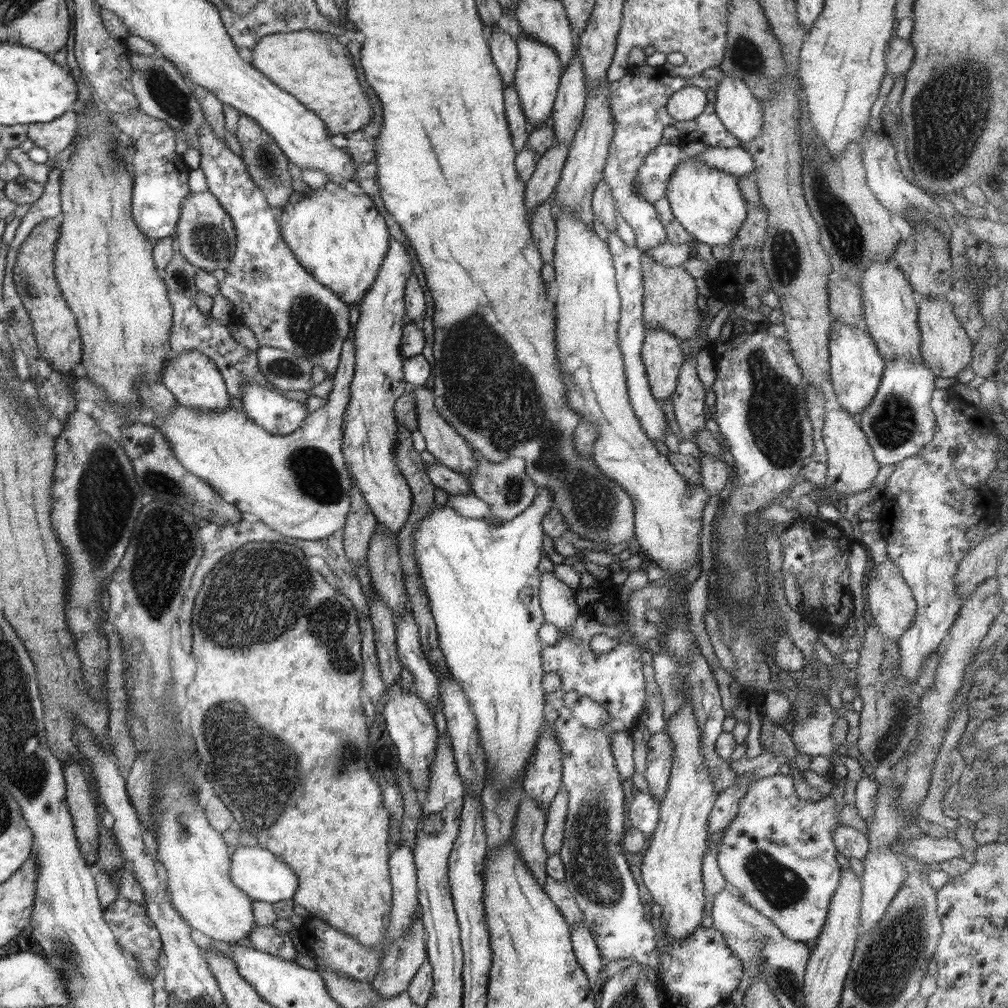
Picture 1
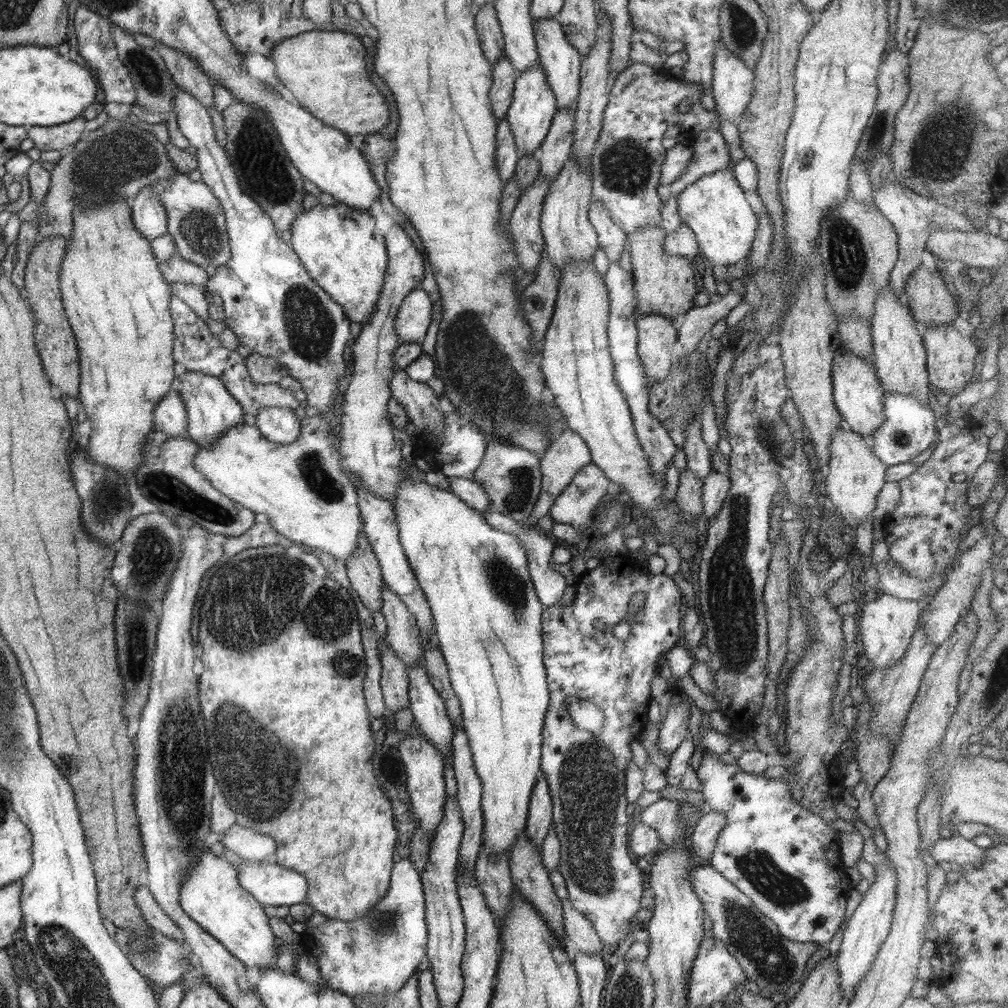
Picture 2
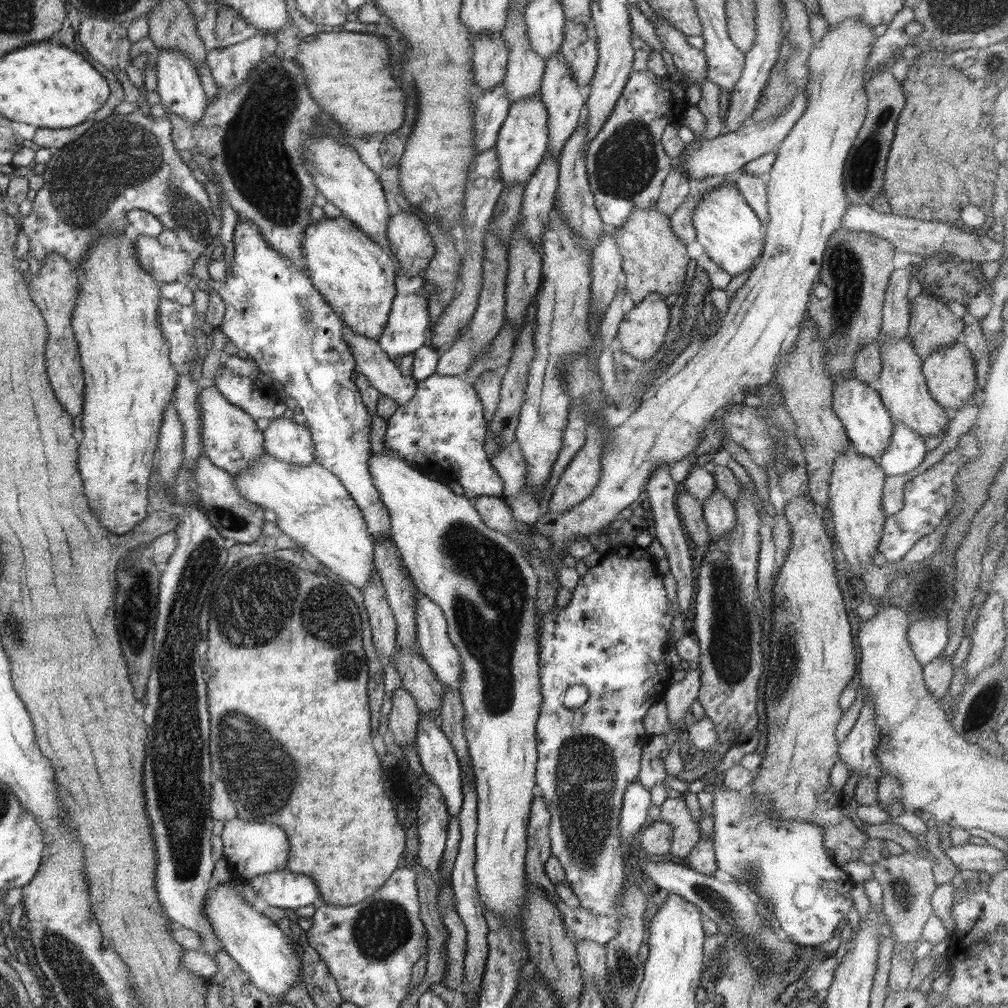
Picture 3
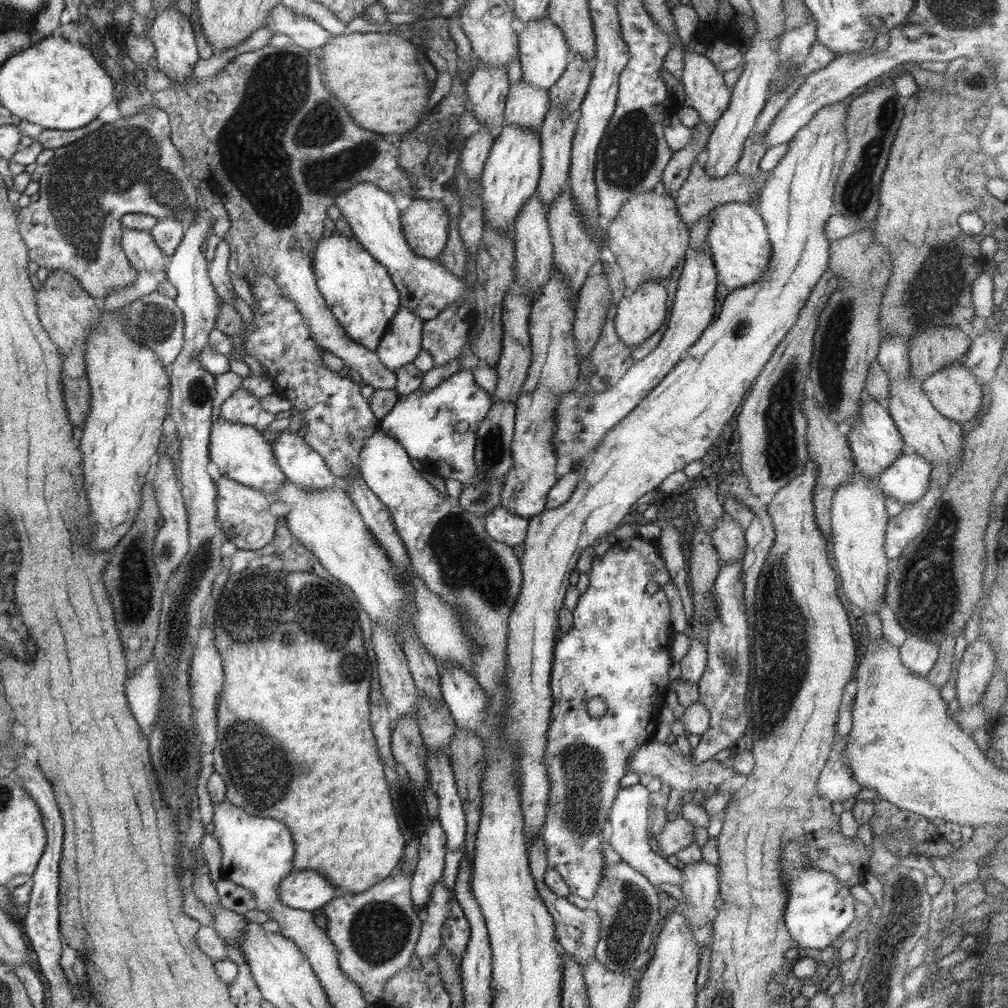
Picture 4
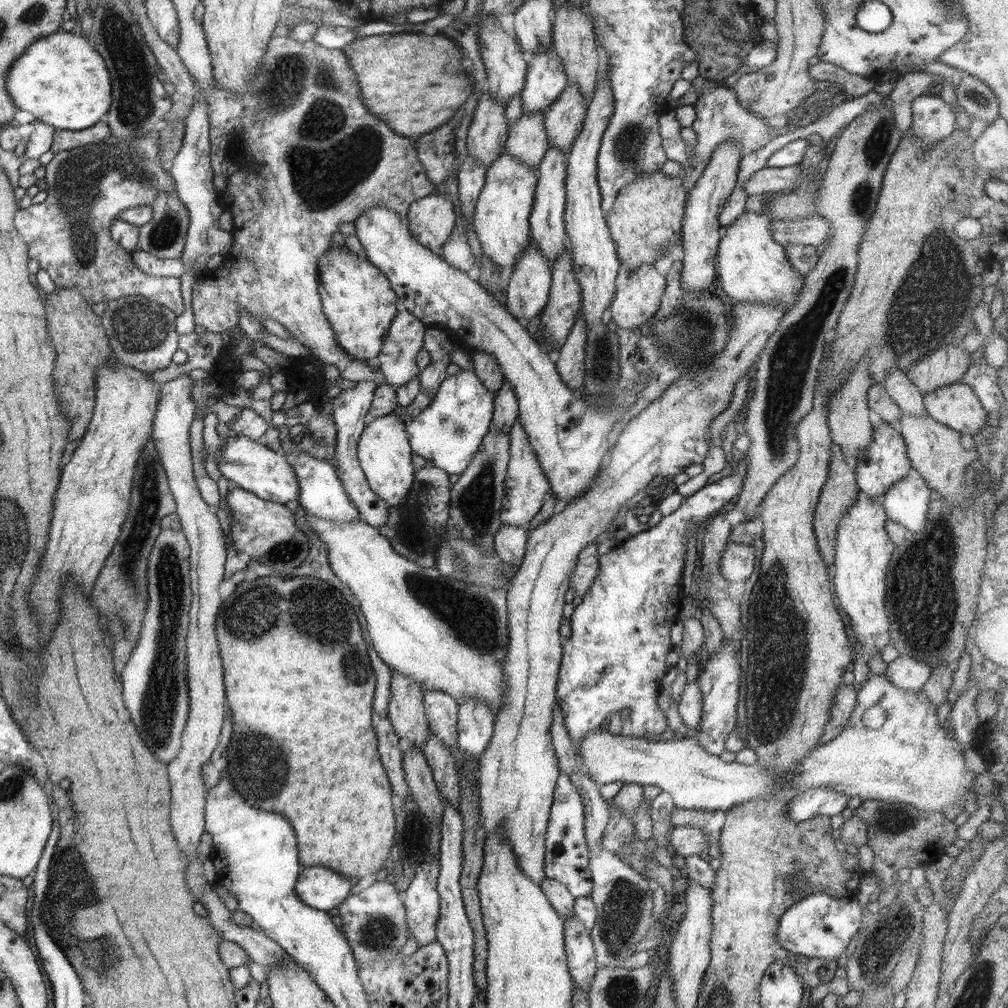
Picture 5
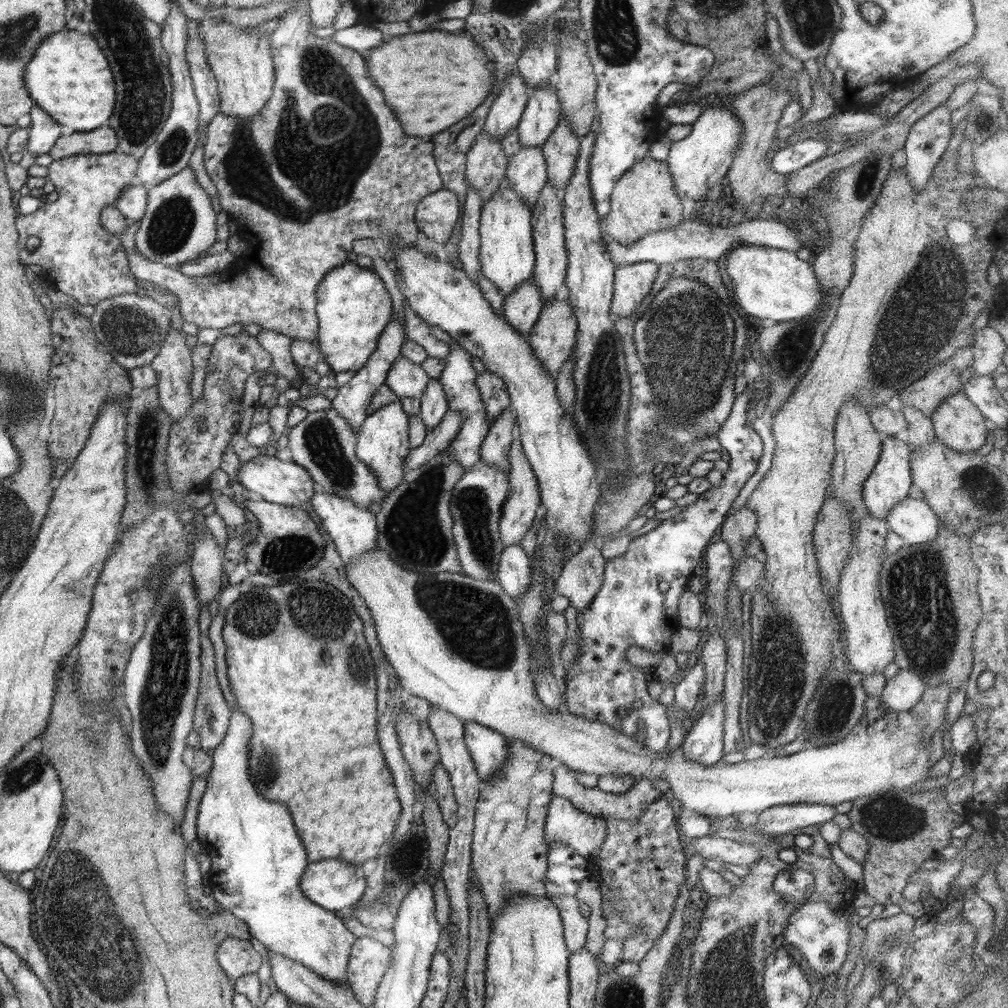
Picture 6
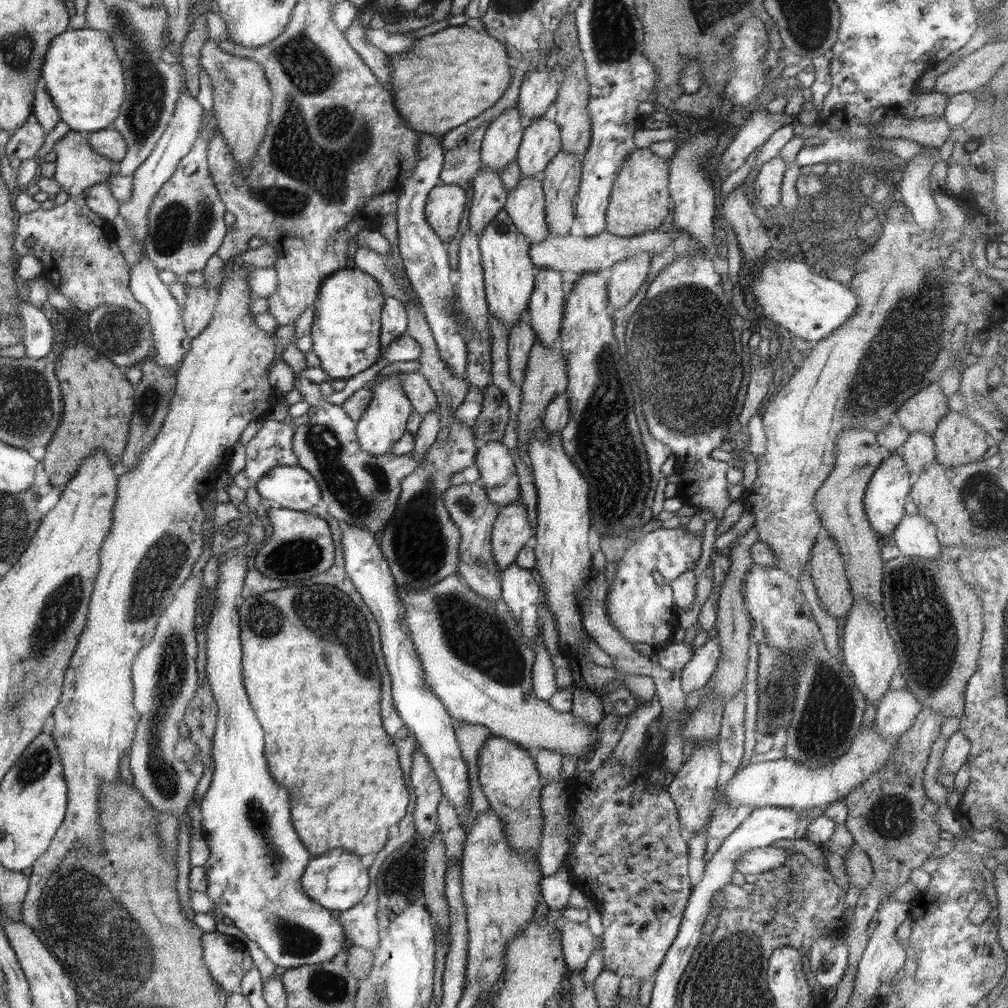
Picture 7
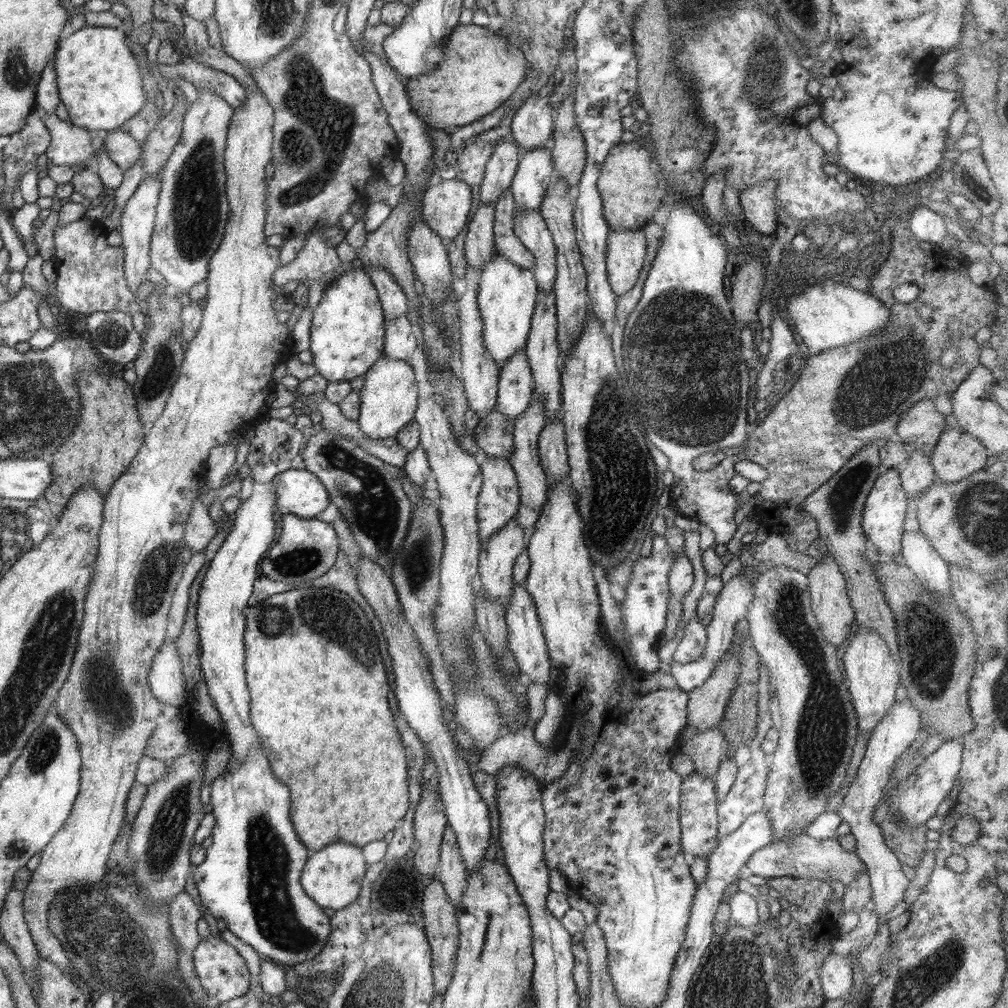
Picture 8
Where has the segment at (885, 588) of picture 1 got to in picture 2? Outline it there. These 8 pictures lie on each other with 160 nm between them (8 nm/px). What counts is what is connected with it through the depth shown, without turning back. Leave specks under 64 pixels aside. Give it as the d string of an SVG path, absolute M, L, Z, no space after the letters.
M880 592L874 599L862 599L856 626L862 647L860 657L876 669L883 669L900 660L916 632L923 612L919 601L904 600L900 597Z

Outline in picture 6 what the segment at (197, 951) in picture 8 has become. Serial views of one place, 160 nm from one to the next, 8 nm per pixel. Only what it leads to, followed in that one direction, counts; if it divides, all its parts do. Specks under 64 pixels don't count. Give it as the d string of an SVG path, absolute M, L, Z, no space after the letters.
M225 938L218 947L217 959L224 972L236 980L244 974L257 972L262 964L258 952L249 939Z

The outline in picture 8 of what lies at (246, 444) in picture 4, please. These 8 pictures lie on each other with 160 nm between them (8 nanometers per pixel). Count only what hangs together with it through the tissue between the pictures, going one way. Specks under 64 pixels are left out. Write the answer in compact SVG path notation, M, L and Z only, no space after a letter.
M306 469L281 472L271 480L271 483L281 513L316 519L318 513L327 508L331 502L324 483Z

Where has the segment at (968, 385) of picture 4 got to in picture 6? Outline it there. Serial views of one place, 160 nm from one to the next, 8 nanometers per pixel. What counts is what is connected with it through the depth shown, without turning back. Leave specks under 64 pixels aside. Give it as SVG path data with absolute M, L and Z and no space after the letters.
M960 391L945 398L929 420L936 437L942 439L945 447L958 452L978 450L986 442L991 429L976 405Z

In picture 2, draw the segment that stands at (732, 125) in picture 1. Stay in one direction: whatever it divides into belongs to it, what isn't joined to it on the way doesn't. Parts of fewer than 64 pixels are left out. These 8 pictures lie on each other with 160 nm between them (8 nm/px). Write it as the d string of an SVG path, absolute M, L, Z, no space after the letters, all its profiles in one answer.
M722 40L717 42L715 61L713 66L713 82L711 84L711 92L716 102L715 112L724 119L737 119L747 108L753 93L752 79L754 74L751 68L744 64L737 56L734 56Z

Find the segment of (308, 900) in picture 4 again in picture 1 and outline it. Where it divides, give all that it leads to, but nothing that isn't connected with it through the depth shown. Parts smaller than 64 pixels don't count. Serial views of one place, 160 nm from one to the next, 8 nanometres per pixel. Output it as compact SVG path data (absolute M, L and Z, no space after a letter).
M242 845L232 850L229 875L231 881L251 900L260 902L282 902L292 900L296 894L297 876L292 868L280 860L273 852L258 845Z

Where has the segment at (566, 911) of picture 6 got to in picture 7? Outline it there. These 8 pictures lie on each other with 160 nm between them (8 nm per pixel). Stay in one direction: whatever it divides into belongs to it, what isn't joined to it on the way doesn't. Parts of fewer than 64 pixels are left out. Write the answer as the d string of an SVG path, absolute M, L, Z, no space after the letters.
M563 917L558 922L558 928L567 970L584 972L586 961L595 952L595 937L588 924Z

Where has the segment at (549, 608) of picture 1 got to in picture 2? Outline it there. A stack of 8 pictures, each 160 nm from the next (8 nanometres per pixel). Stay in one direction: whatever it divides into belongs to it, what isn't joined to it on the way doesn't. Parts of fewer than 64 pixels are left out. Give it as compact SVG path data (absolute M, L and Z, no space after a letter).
M492 509L484 511L483 517L488 524L492 525L492 528L502 532L515 534L527 548L526 556L528 556L529 573L535 588L535 593L538 595L542 606L548 608L560 604L560 598L562 598L562 594L564 594L564 590L566 590L567 586L566 577L552 569L552 552L555 549L555 546L550 541L549 537L537 532L534 528L523 526L511 516L493 511Z

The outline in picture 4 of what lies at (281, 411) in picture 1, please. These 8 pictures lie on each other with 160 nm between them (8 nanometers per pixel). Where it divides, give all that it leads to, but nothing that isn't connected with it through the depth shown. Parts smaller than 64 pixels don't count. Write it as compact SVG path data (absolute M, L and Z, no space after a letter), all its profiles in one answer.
M282 431L270 443L280 470L299 487L307 491L319 491L338 483L322 456L297 432Z

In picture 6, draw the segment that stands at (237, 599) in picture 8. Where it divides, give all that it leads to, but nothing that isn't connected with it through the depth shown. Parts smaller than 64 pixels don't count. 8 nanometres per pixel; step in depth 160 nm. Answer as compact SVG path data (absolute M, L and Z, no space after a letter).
M236 705L236 710L230 715L226 734L211 756L212 771L208 777L208 786L200 800L196 820L197 838L203 842L205 853L211 860L208 881L212 889L211 896L224 910L229 910L243 920L252 936L260 940L268 950L302 963L330 982L349 985L347 968L352 945L357 937L346 929L343 919L336 916L335 912L313 904L304 897L299 884L309 862L306 851L294 828L288 808L264 800L258 789L254 789L248 767L250 736L252 724L248 724L248 718Z

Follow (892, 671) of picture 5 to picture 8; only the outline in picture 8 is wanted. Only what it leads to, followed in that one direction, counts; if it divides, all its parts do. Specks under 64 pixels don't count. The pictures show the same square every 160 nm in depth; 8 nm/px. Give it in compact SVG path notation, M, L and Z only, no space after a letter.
M908 698L903 701L894 701L891 709L871 732L862 764L844 796L840 809L835 811L842 821L849 824L851 834L857 840L855 853L867 869L871 882L871 904L873 911L880 918L880 923L887 922L885 919L887 912L892 911L898 901L903 901L909 880L900 869L902 863L893 850L886 846L882 831L874 823L874 809L884 796L884 788L888 786L894 764L917 739L921 726L920 713Z

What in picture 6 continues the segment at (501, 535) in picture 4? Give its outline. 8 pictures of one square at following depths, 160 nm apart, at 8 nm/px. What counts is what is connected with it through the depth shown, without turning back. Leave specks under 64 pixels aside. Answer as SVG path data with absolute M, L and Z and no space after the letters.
M521 543L503 547L496 580L514 600L527 591L532 571L533 564Z

